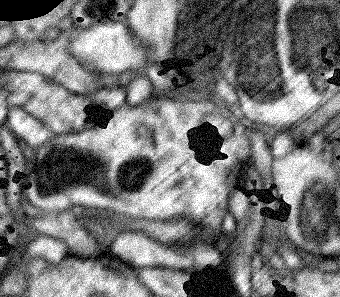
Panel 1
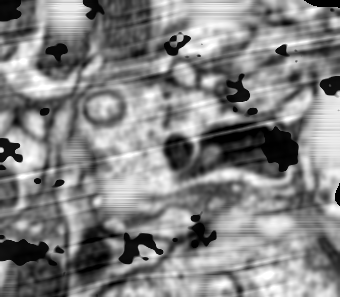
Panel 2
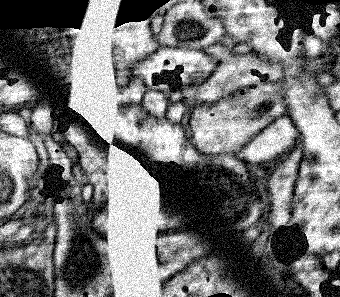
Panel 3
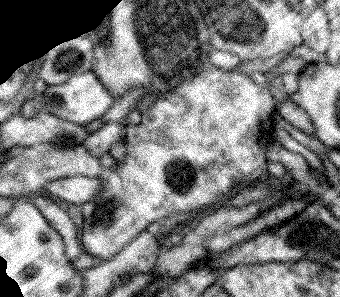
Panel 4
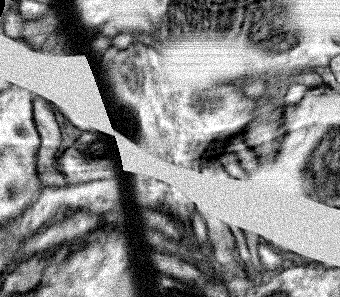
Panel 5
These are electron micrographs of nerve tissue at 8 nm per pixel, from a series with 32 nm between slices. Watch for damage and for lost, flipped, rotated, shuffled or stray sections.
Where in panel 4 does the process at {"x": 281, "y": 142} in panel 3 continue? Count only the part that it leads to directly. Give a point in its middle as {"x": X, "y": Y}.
{"x": 77, "y": 190}

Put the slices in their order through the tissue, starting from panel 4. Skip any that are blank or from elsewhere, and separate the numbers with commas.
4, 5, 1, 2, 3

